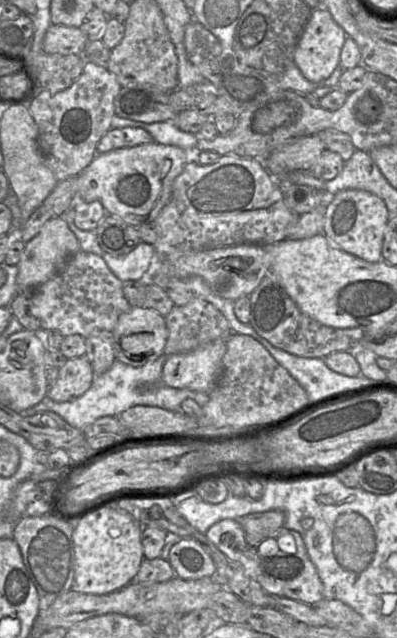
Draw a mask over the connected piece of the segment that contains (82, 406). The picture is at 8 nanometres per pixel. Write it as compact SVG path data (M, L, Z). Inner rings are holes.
M162 354L156 360L142 367L132 367L115 360L111 368L102 375L95 376L89 390L73 401L55 402L45 396L38 404L21 412L22 416L33 416L42 411L52 411L63 418L72 427L82 431L84 427L96 420L112 416L118 417L121 413L134 406L159 407L168 411L181 411L182 402L193 399L200 407L209 401L209 394L187 389L171 388L161 383L163 367L168 356ZM144 386L155 386L153 389L144 389Z

